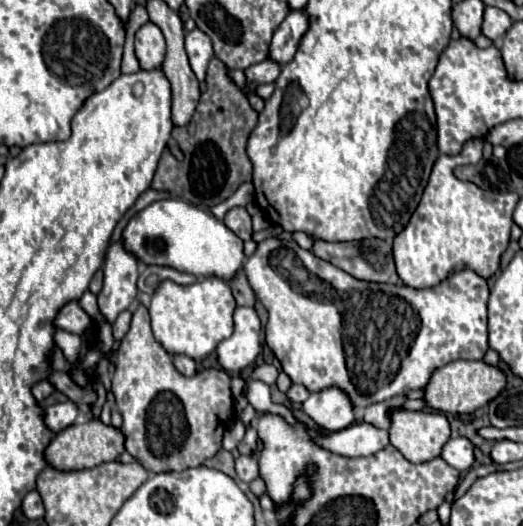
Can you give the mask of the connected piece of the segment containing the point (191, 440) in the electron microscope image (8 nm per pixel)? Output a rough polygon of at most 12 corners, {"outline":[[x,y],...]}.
{"outline":[[139,304],[111,392],[149,476],[201,466],[233,424],[231,378],[179,374]]}

